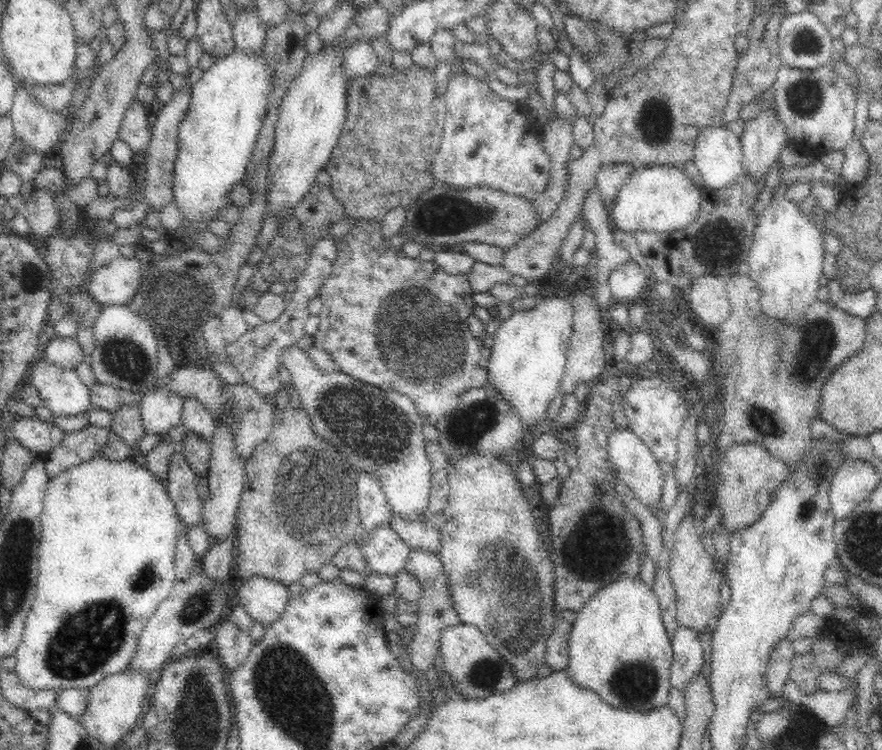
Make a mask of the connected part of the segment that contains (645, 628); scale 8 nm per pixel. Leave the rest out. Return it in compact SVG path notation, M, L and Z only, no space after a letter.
M622 576L620 580L610 582L610 586L598 590L598 594L592 596L582 610L577 612L569 640L569 659L563 671L574 686L596 692L602 702L616 710L650 712L664 708L672 689L670 669L673 654L661 618L654 593L641 578L632 580L629 576Z

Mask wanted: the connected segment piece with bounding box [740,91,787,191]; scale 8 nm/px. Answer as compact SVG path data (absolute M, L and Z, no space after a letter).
M771 91L761 95L770 102L771 110L766 111L756 119L747 122L746 130L742 129L740 135L743 161L743 174L759 188L764 190L770 170L779 162L779 156L784 145L787 144L784 126L779 123L773 104L771 104Z

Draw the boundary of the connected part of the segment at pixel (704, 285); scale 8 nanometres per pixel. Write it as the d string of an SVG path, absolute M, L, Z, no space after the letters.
M698 277L687 289L689 308L710 328L718 328L729 315L727 281L723 277Z

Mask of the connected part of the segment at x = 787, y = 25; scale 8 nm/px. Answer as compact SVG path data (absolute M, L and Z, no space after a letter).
M810 11L787 14L780 22L778 46L781 64L796 70L814 70L832 62L833 36Z

